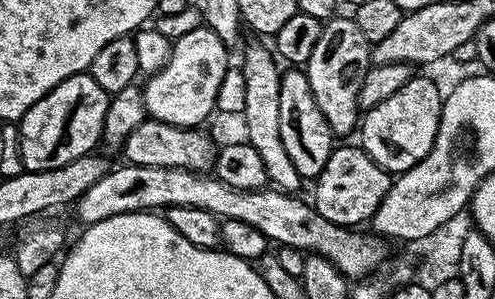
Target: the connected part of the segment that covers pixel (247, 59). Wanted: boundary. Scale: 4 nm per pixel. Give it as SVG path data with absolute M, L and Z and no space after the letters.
M269 46L266 47L250 47L246 56L240 60L245 86L244 109L240 122L246 126L245 142L250 143L252 149L256 149L256 153L260 153L260 158L264 161L267 180L279 191L294 193L299 190L298 186L303 186L304 180L300 173L296 173L296 165L292 165L287 151L284 150L284 140L280 138L282 71L275 52Z

